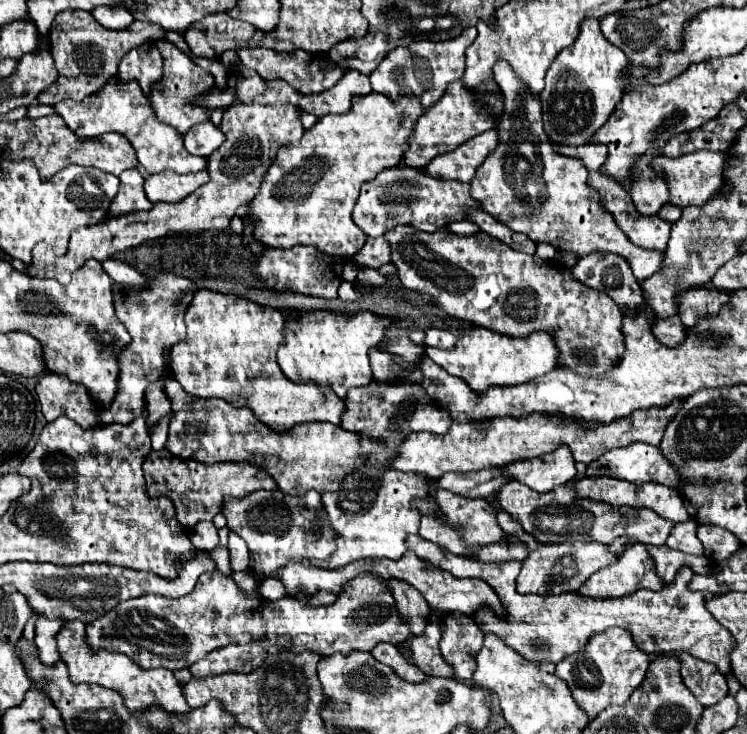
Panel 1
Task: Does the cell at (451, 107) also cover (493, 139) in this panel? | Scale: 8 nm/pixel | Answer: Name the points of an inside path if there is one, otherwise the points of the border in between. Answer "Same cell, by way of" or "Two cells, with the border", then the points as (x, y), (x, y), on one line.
Two cells, with the border (431, 161), (434, 157), (438, 157), (438, 155), (456, 150), (469, 138), (474, 138), (477, 134), (482, 134), (487, 130), (495, 128)

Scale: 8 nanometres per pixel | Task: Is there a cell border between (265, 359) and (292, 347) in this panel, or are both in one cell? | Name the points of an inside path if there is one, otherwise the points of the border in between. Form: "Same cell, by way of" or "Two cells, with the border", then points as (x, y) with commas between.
Two cells, with the border (286, 321), (283, 332), (284, 340), (276, 353), (279, 368), (283, 371), (285, 378), (288, 378), (291, 382), (312, 382)

